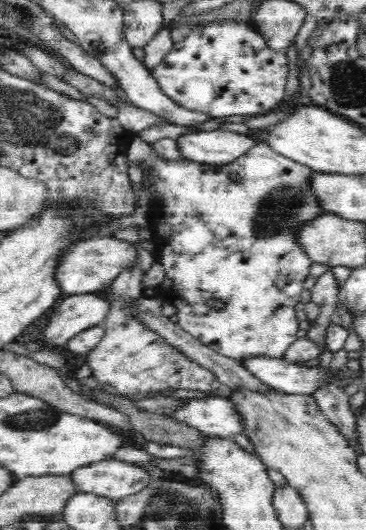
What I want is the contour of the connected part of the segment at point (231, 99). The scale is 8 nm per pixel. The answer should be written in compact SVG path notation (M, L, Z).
M241 20L214 21L205 26L194 27L185 38L174 42L165 60L152 71L161 90L167 95L187 108L201 109L215 117L255 115L277 107L285 96L289 74L291 62L286 49L269 45L269 40L261 33L261 28L257 27L255 22L242 24Z

